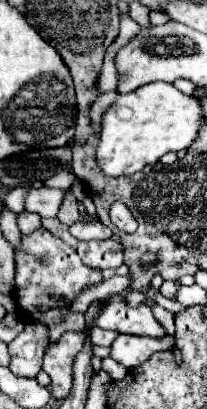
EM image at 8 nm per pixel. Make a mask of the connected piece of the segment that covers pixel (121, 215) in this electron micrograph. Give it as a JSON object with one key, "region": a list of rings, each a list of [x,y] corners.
{"region":[[[113,203],[109,210],[109,215],[110,219],[114,220],[115,226],[121,231],[126,233],[133,233],[136,231],[138,227],[137,221],[134,219],[128,207],[123,203]]]}

